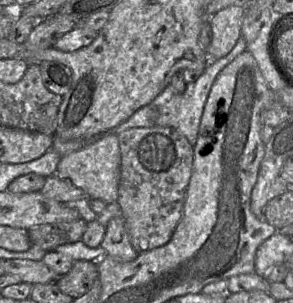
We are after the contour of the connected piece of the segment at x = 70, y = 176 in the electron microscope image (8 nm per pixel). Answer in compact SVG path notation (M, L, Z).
M107 134L95 139L89 145L63 156L56 174L70 181L88 196L103 200L105 203L117 203L120 180L120 148L118 136Z

